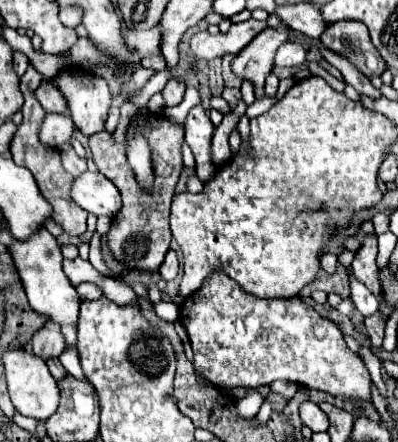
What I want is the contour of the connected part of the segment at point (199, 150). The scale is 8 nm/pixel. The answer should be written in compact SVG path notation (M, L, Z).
M196 105L188 113L184 129L186 129L186 143L192 149L194 159L196 159L196 175L200 181L206 183L208 177L212 177L212 173L216 171L212 163L212 153L210 153L214 125L202 105Z

